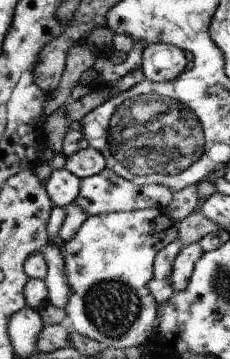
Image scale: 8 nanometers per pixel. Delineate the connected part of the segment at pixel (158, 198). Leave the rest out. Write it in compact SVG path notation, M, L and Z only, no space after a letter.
M104 167L96 175L82 179L80 193L76 199L76 205L84 209L88 216L102 215L110 212L127 212L135 209L156 208L163 211L170 205L173 191L162 185L139 186L136 182L128 181L126 178L114 173L113 169Z

